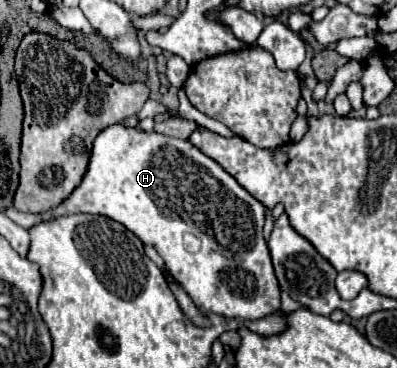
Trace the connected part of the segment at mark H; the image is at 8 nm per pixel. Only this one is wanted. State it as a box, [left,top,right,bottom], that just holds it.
[55,124,281,320]

